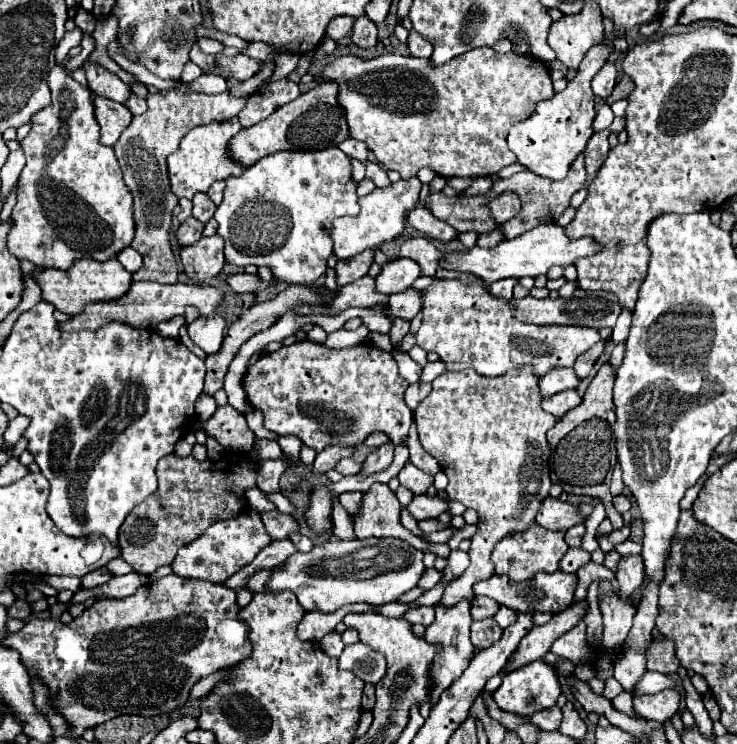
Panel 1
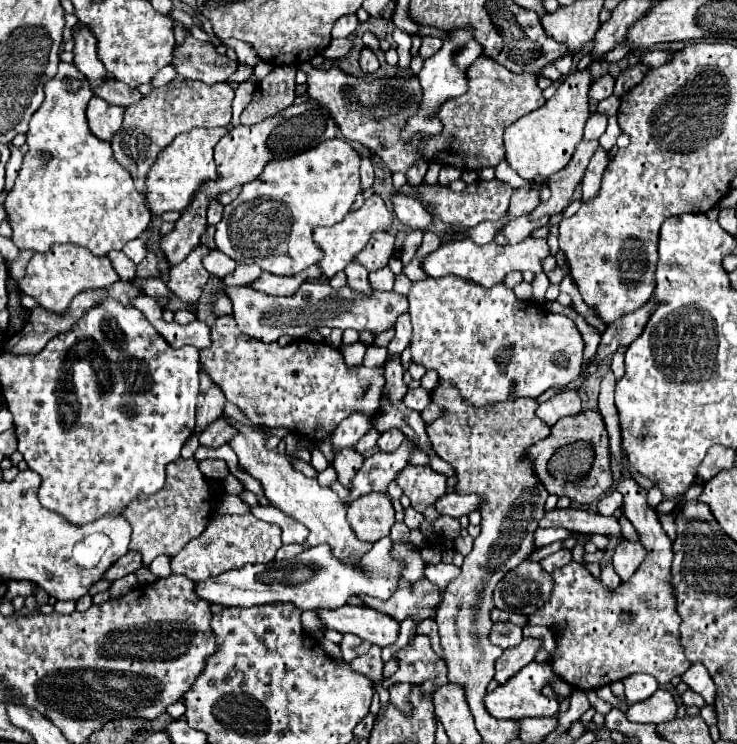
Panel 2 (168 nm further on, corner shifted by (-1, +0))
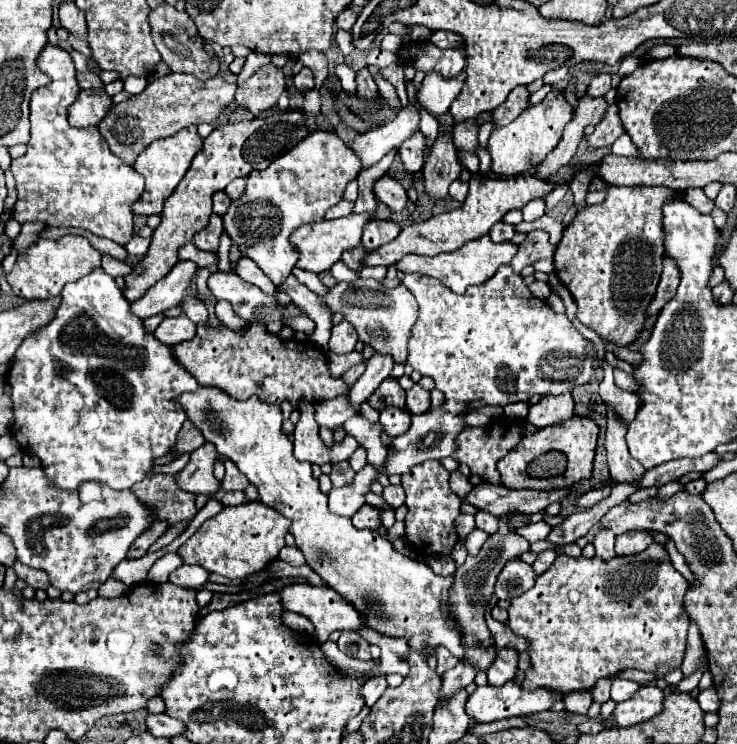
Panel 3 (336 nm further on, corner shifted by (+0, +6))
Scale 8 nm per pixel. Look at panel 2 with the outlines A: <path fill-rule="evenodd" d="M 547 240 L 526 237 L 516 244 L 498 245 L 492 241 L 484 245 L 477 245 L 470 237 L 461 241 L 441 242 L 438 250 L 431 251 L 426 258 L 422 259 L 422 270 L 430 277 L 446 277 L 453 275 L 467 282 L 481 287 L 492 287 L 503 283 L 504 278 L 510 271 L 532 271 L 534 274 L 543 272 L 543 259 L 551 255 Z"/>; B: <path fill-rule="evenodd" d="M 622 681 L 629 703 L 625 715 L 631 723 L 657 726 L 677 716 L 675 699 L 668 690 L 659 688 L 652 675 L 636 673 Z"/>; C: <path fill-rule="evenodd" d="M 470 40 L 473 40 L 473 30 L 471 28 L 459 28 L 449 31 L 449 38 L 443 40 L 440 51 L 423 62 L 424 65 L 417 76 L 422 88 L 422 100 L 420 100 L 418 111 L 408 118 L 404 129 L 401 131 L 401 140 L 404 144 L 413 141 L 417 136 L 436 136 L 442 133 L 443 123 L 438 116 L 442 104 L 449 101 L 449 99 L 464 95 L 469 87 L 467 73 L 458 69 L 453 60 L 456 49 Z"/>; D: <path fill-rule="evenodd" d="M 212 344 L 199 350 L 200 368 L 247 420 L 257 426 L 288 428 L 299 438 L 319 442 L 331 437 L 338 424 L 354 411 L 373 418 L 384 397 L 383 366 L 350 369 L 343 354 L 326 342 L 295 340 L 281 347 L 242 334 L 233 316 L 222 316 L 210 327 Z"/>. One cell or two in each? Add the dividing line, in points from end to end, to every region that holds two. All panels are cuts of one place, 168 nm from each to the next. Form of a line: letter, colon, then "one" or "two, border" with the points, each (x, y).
A: one
B: two, border (658, 687), (647, 698), (629, 704)
C: one
D: one

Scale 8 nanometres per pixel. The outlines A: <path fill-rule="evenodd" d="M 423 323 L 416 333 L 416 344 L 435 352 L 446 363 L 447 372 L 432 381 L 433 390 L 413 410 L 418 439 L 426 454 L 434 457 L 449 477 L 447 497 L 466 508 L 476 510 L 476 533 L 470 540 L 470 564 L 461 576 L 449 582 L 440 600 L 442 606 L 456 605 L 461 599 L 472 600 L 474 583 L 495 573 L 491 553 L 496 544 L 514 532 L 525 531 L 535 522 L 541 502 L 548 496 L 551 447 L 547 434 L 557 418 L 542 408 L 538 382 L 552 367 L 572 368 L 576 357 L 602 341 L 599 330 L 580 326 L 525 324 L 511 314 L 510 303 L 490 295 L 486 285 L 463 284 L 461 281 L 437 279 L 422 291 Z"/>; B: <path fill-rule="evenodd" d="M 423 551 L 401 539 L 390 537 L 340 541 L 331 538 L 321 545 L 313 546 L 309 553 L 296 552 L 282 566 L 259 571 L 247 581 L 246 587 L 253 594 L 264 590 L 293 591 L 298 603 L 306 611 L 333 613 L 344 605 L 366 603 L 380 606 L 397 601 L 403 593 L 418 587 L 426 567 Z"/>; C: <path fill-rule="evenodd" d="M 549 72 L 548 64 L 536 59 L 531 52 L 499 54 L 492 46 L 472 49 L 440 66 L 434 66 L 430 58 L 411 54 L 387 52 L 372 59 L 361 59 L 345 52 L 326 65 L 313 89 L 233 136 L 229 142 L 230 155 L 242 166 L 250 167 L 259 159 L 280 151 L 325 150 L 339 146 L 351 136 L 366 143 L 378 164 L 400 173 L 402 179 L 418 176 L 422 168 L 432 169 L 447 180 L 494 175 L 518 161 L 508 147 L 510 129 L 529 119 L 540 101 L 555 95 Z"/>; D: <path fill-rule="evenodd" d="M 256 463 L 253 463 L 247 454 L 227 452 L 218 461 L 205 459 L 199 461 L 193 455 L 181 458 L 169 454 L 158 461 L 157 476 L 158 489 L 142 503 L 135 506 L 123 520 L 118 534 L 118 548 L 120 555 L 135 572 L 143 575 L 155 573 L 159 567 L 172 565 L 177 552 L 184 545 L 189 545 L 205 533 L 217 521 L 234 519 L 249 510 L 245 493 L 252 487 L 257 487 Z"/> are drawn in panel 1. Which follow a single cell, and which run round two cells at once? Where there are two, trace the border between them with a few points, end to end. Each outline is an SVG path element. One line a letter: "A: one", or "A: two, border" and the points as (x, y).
A: two, border (448, 370), (467, 366), (478, 374), (496, 376), (529, 364), (539, 378)
B: one
C: two, border (320, 79), (331, 79), (337, 84), (337, 101), (343, 108), (350, 135)
D: one

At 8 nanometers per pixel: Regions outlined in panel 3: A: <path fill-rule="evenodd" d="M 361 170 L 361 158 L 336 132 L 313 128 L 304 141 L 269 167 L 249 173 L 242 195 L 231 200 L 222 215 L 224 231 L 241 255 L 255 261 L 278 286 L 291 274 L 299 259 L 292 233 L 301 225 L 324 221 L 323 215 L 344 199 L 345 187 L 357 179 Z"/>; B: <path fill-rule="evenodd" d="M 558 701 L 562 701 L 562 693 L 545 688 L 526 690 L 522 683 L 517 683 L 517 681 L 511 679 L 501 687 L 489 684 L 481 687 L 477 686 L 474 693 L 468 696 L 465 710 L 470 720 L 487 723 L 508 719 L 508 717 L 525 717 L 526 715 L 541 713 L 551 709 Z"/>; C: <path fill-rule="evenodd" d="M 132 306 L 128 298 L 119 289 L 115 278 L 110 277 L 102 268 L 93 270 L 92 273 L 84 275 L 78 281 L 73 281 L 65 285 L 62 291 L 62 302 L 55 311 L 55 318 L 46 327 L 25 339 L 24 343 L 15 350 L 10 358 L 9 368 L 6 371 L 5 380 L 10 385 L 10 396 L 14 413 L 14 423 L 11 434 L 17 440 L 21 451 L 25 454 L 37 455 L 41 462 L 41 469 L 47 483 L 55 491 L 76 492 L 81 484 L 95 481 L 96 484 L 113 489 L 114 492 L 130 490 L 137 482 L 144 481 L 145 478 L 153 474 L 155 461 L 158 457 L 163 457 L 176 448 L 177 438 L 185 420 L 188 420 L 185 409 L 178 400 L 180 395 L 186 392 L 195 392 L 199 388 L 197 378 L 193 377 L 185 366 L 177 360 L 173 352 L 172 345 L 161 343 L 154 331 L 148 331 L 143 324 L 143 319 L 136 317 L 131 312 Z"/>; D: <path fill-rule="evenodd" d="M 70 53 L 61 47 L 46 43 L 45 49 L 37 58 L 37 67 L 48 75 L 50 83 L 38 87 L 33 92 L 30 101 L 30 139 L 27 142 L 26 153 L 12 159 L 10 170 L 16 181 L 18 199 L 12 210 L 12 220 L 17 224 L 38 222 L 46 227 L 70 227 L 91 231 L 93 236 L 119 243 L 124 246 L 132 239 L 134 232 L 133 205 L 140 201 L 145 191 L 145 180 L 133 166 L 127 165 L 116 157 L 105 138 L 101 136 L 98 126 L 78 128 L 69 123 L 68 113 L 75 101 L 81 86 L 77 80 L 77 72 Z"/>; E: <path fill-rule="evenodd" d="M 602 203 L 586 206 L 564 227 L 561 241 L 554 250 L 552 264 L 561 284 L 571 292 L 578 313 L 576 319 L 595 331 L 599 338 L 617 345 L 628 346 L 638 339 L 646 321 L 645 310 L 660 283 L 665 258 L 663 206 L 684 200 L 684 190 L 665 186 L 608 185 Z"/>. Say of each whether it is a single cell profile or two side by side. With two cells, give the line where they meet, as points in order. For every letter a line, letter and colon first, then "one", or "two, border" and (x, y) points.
A: one
B: one
C: one
D: one
E: one

